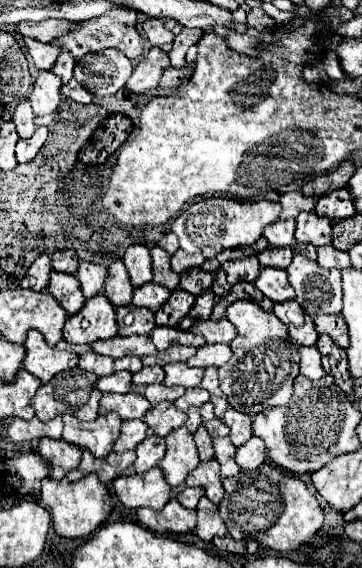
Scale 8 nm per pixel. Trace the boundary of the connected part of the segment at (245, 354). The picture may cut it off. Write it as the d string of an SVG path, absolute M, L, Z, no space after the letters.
M237 300L227 308L225 316L237 330L237 338L231 342L233 356L219 368L219 384L231 408L251 416L263 408L287 404L293 394L293 380L299 374L299 352L287 340L287 328L273 312L263 312L249 300Z

